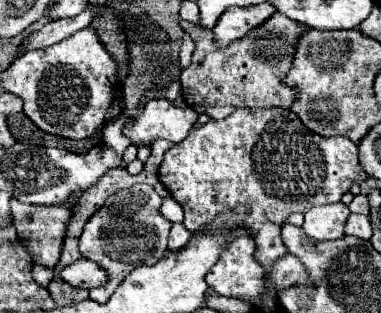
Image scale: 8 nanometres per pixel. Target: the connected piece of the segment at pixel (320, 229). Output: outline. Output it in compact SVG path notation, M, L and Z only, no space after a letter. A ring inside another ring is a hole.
M343 202L331 206L313 206L311 212L305 214L303 230L315 242L337 240L343 236L343 228L349 214L351 212Z

